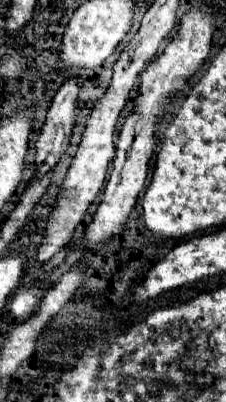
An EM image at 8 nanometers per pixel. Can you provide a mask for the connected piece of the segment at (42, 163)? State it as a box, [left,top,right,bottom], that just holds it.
[35,77,81,177]

